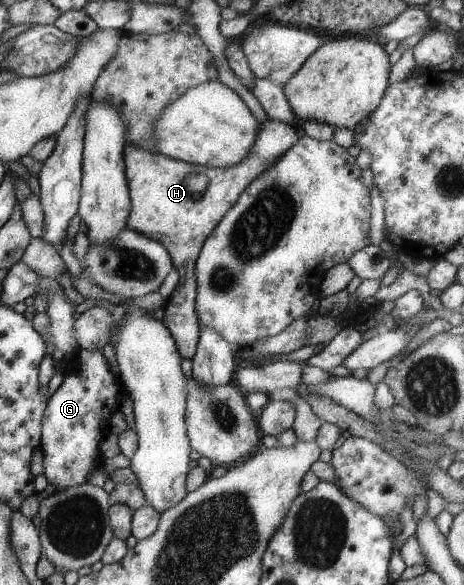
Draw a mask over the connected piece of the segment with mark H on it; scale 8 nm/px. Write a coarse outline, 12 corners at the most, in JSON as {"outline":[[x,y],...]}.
{"outline":[[268,118],[223,168],[124,144],[126,228],[161,243],[179,279],[162,325],[182,359],[200,337],[204,239],[296,143]]}

